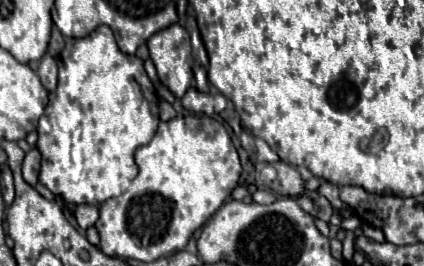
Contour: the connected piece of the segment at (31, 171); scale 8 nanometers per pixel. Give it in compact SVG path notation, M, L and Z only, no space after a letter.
M32 148L32 150L26 154L24 164L22 164L24 180L34 186L34 184L38 182L38 172L40 172L40 152L38 152L38 148Z

